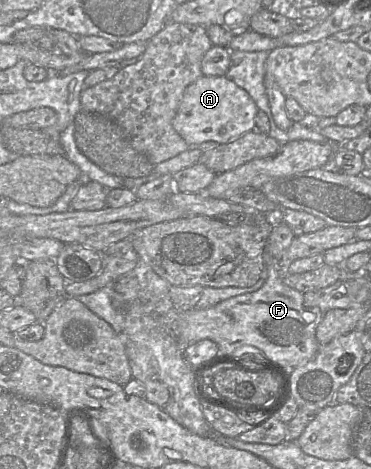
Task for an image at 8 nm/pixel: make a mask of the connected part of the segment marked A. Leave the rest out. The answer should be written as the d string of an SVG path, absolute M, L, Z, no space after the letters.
M202 75L184 91L172 125L190 147L206 141L225 144L255 129L258 111L250 95L226 76Z

